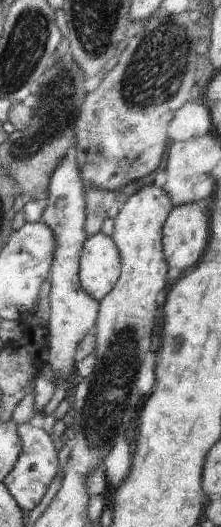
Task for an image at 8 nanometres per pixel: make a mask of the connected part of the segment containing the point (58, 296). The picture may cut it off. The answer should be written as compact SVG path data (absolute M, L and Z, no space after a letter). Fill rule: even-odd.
M66 157L62 158L50 176L47 192L41 222L52 230L55 237L53 262L48 277L51 291L49 293L50 317L47 326L49 347L47 365L56 381L62 378L66 380L74 371L76 364L74 354L84 336L94 331L100 304L80 287L79 253L83 250L87 235L85 232L85 189L78 167Z

